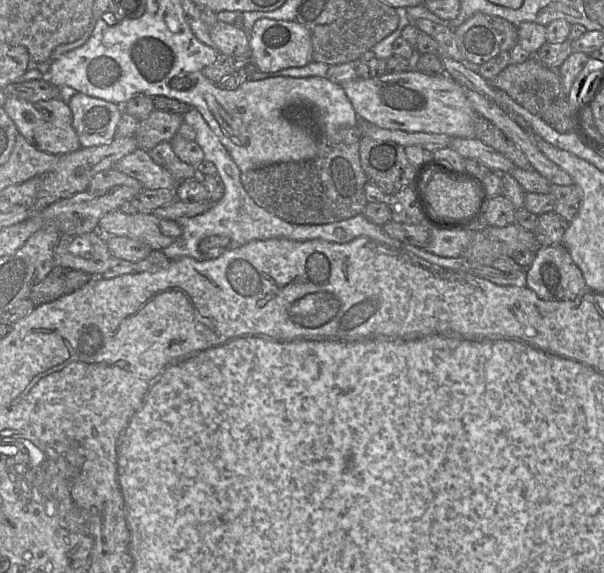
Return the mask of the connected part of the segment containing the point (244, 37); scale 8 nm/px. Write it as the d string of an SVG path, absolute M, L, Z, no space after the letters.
M218 21L209 28L210 37L218 52L228 56L249 56L249 33L228 23Z

